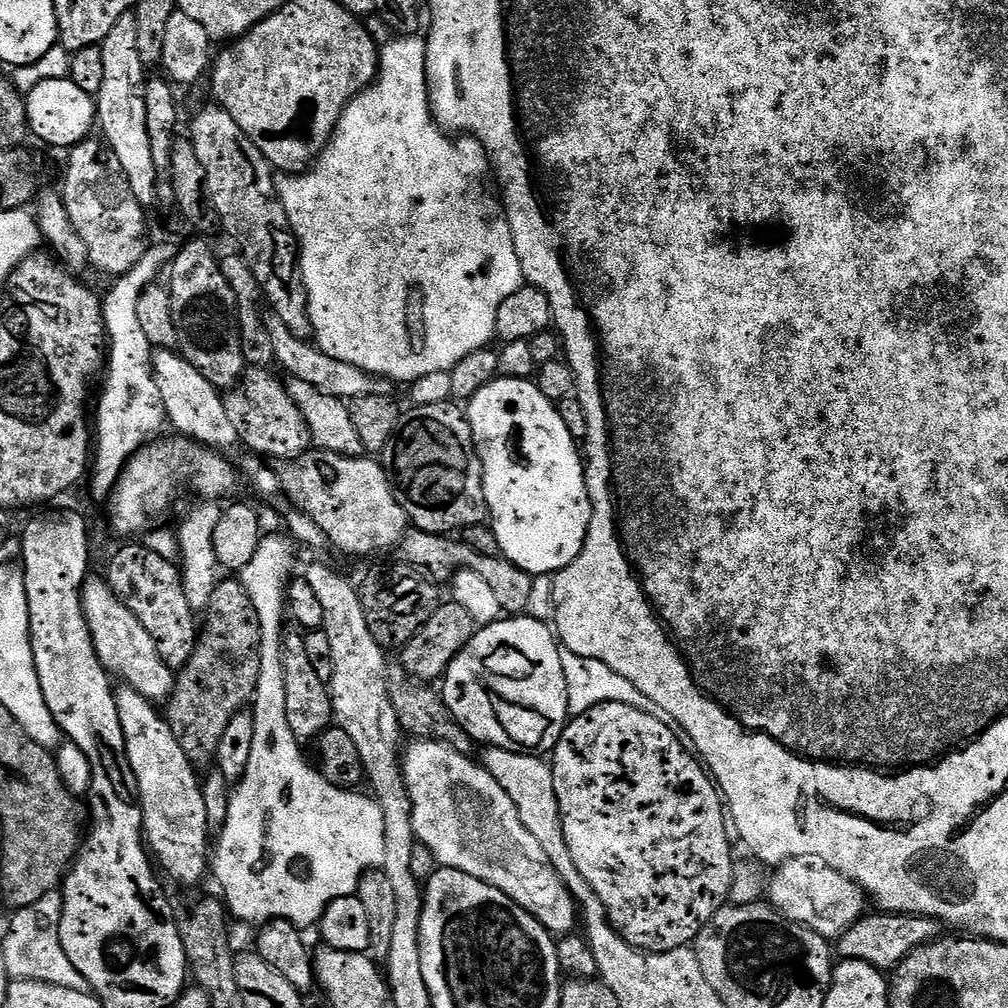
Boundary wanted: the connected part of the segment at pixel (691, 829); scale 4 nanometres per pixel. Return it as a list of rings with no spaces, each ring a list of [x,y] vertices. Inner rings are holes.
[[[618,702],[599,704],[586,710],[581,716],[574,716],[564,725],[564,733],[560,735],[554,751],[550,756],[553,772],[553,790],[559,808],[561,830],[564,832],[566,846],[569,847],[570,857],[574,866],[588,883],[589,889],[595,892],[604,907],[606,919],[615,928],[616,933],[633,948],[649,954],[657,952],[673,952],[675,948],[691,945],[696,935],[704,929],[705,924],[725,907],[728,891],[732,885],[732,844],[724,837],[726,828],[726,805],[715,785],[710,782],[710,776],[702,767],[701,761],[682,743],[681,737],[675,731],[671,732],[665,721],[651,711],[643,712],[640,706],[626,706]]]

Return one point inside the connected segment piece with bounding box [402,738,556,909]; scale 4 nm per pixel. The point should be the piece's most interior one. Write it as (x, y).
(463, 816)

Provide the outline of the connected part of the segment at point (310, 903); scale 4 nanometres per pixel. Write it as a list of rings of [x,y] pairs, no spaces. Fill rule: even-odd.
[[[270,686],[270,702],[264,706],[264,734],[262,730],[252,731],[252,745],[250,746],[250,762],[246,766],[246,774],[235,785],[234,791],[228,798],[228,810],[224,813],[220,837],[215,837],[214,851],[210,856],[210,876],[216,879],[216,884],[220,887],[219,895],[222,903],[236,920],[241,920],[244,924],[256,924],[263,926],[273,920],[284,920],[297,930],[305,930],[311,926],[319,925],[320,917],[324,915],[326,905],[330,901],[338,898],[355,895],[364,874],[370,870],[381,869],[385,862],[385,818],[381,806],[368,794],[362,795],[361,791],[335,787],[332,783],[326,782],[311,763],[304,761],[304,756],[300,753],[301,741],[290,730],[286,722],[286,690],[285,686]],[[324,792],[336,792],[336,812],[328,812],[328,808],[320,808],[324,804]]]

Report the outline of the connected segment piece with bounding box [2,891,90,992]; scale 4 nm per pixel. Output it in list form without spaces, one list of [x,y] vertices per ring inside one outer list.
[[[59,891],[46,894],[33,904],[25,904],[13,911],[12,925],[8,928],[8,937],[4,940],[3,967],[8,969],[10,977],[17,980],[36,980],[42,984],[88,992],[90,985],[84,975],[66,958],[60,945],[60,911],[64,905],[63,895]]]

